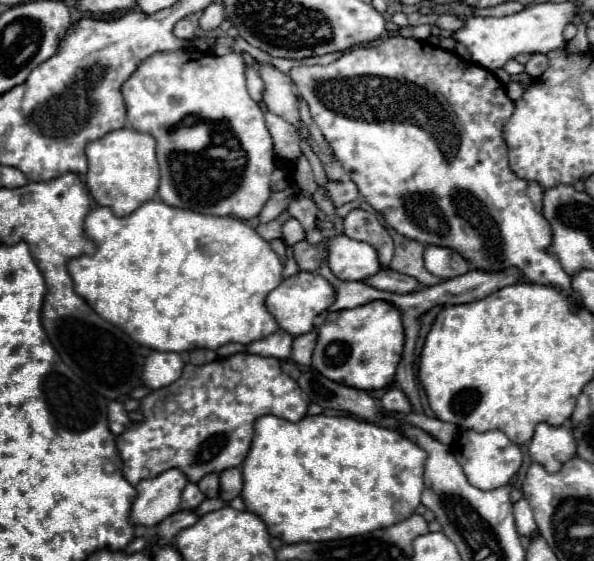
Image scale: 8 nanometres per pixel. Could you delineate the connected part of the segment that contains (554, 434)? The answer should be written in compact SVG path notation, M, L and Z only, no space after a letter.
M539 423L535 427L535 435L529 443L529 455L533 461L543 463L543 467L551 473L559 471L561 465L575 455L577 441L567 427L553 427L547 423Z

